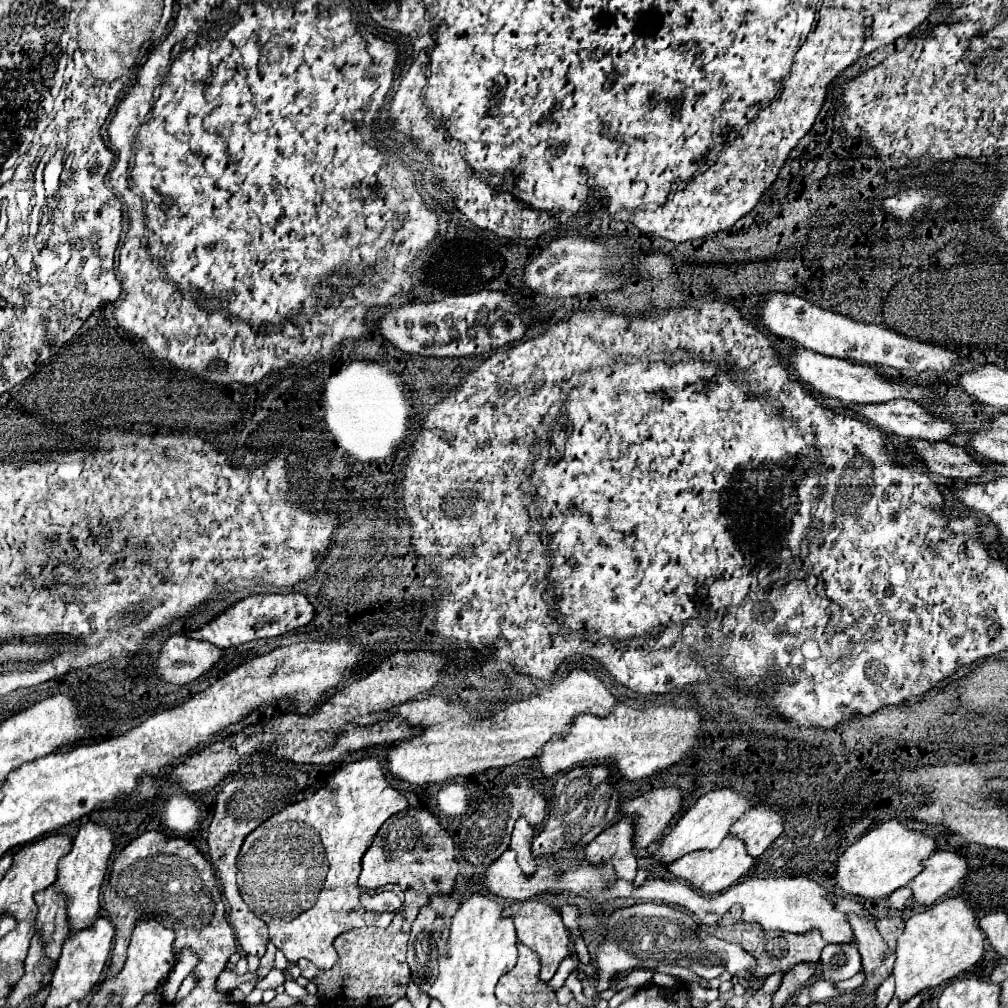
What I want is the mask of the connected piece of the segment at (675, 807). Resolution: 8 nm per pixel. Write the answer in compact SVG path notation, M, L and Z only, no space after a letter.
M674 786L650 790L626 804L622 804L620 814L638 814L636 826L636 848L644 850L656 840L662 840L664 830L670 820L680 812L684 802L682 790Z

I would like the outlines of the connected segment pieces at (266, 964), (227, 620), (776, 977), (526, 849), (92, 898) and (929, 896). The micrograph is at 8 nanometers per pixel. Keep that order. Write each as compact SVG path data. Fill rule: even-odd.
M268 942L268 948L266 948L266 954L260 958L260 968L258 968L258 974L260 978L264 978L270 970L272 970L272 964L274 964L274 952L276 952L276 946L272 942Z
M290 592L290 594L250 594L248 598L242 598L234 602L230 608L226 608L222 614L218 614L214 620L204 624L202 628L188 630L186 636L194 640L206 640L218 648L238 646L256 638L272 638L280 636L284 632L290 632L294 628L306 626L314 616L314 606L308 602L306 596Z
M777 972L771 976L769 976L765 982L764 985L762 987L762 991L764 993L775 993L778 988L780 987L780 984L782 982L782 979L784 977L784 974L782 974L781 972Z
M520 818L514 824L510 848L516 850L518 864L520 864L520 868L524 868L524 872L534 872L536 870L536 860L532 858L532 840L534 840L534 834L536 834L536 828L534 826L530 828L524 818Z
M86 822L80 826L78 836L72 842L72 848L58 862L58 890L66 896L66 916L76 930L90 928L98 918L100 886L108 870L108 858L114 852L114 832L106 824Z
M938 850L924 860L924 870L910 882L916 904L930 906L950 892L968 872L968 860L960 852Z

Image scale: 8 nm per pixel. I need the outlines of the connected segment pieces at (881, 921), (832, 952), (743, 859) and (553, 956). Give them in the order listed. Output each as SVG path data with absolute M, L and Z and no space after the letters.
M894 916L894 918L874 918L874 920L876 920L878 930L880 930L882 938L886 940L886 944L892 950L896 950L896 940L898 940L898 936L904 930L904 920L900 916Z
M856 942L828 944L822 950L820 962L822 962L822 974L830 982L852 978L862 968L862 960L860 960Z
M726 838L718 848L714 850L696 850L688 856L682 856L680 860L672 862L668 866L668 870L682 878L688 880L692 886L696 886L698 890L706 892L706 894L716 894L720 890L730 888L732 884L736 884L754 864L754 858L746 852L746 844L740 838Z
M526 900L526 902L512 902L506 906L506 916L514 918L516 924L516 934L518 940L528 946L530 950L534 950L540 958L540 980L550 980L558 968L558 964L570 954L568 944L570 944L570 936L562 924L562 916L548 904L536 902L536 900Z

